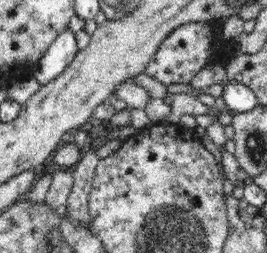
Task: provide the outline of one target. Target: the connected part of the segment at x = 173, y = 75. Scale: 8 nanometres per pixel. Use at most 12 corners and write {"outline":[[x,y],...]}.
{"outline":[[183,24],[144,73],[185,84],[210,60],[226,64],[235,42],[221,26]]}

